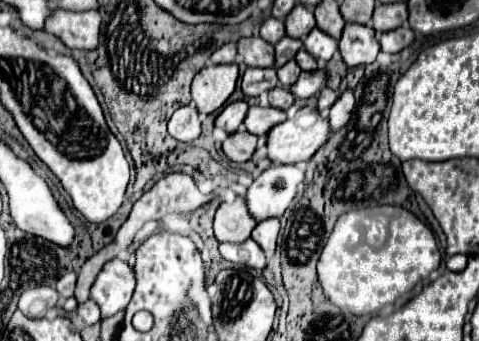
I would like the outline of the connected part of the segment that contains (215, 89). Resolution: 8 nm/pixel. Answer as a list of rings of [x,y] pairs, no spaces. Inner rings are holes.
[[[219,64],[203,68],[191,84],[191,96],[199,114],[219,110],[233,94],[237,82],[237,64]]]

